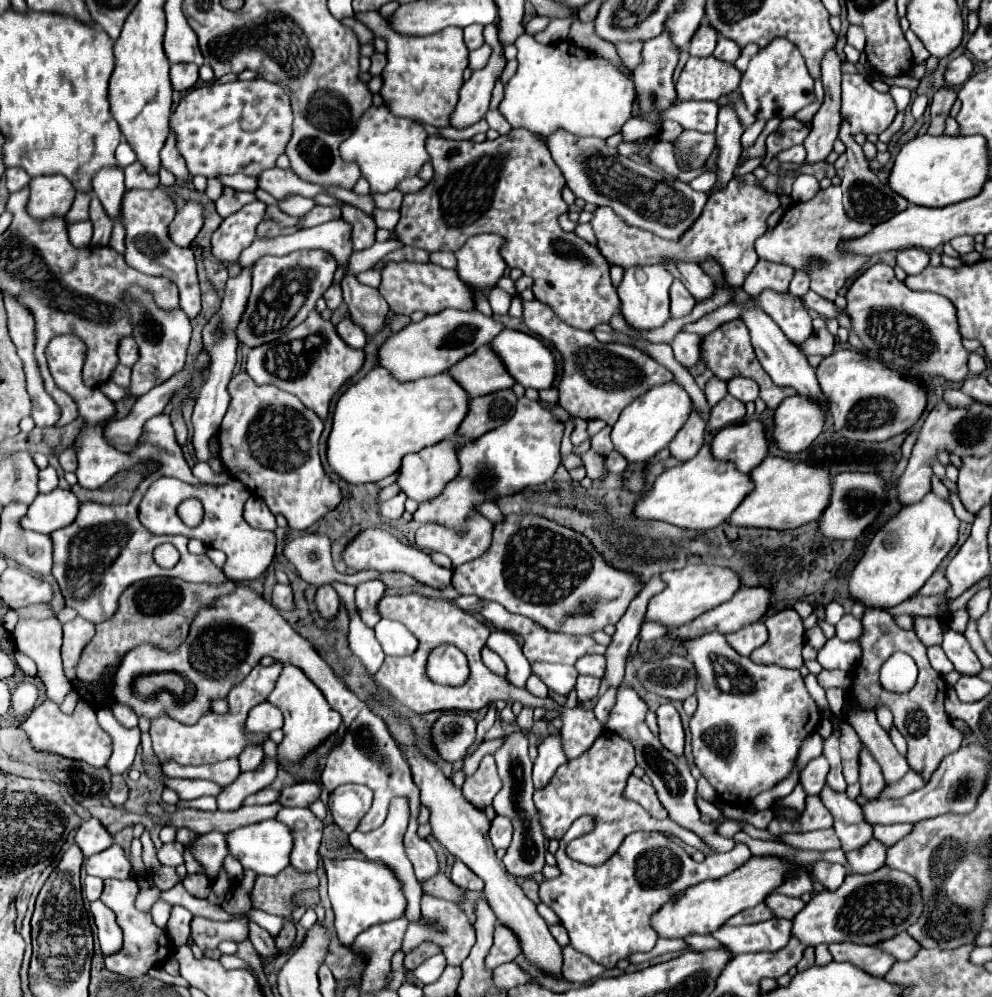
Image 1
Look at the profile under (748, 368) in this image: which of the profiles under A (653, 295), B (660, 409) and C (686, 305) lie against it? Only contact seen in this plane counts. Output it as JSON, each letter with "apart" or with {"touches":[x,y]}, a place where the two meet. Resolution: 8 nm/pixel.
{"A":"apart","B":"apart","C":"apart"}

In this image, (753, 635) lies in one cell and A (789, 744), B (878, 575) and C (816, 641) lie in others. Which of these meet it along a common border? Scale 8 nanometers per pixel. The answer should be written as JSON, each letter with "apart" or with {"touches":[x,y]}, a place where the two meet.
{"A":{"touches":[735,649]},"B":"apart","C":"apart"}

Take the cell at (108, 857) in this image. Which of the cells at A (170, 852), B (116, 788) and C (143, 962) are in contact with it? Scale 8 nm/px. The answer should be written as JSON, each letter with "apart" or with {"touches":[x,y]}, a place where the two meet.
{"A":"apart","B":"apart","C":{"touches":[119,878]}}

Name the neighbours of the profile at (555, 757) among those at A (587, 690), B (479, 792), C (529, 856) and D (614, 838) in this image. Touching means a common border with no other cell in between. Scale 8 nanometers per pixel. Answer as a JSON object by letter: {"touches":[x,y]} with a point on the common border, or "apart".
{"A":"apart","B":"apart","C":{"touches":[532,775]},"D":{"touches":[552,777]}}

